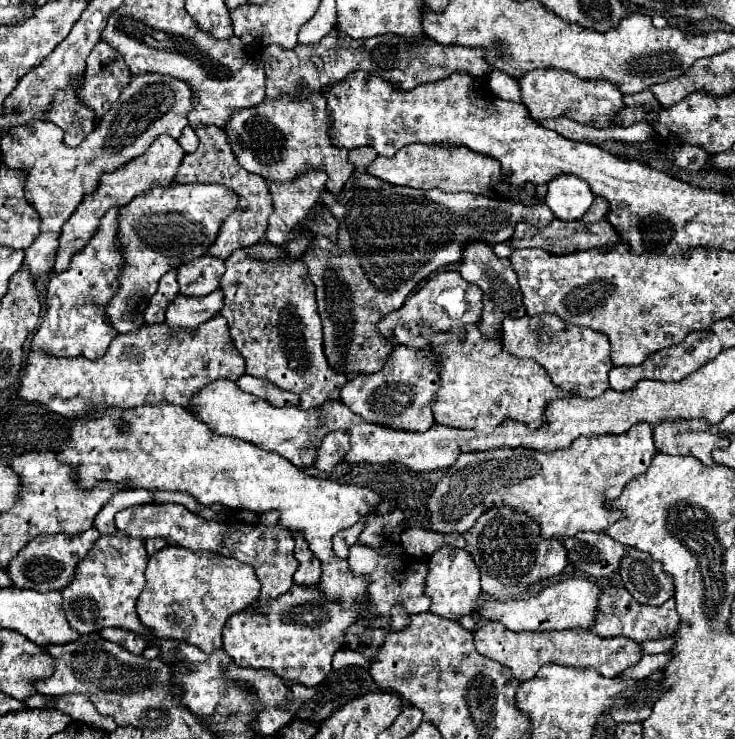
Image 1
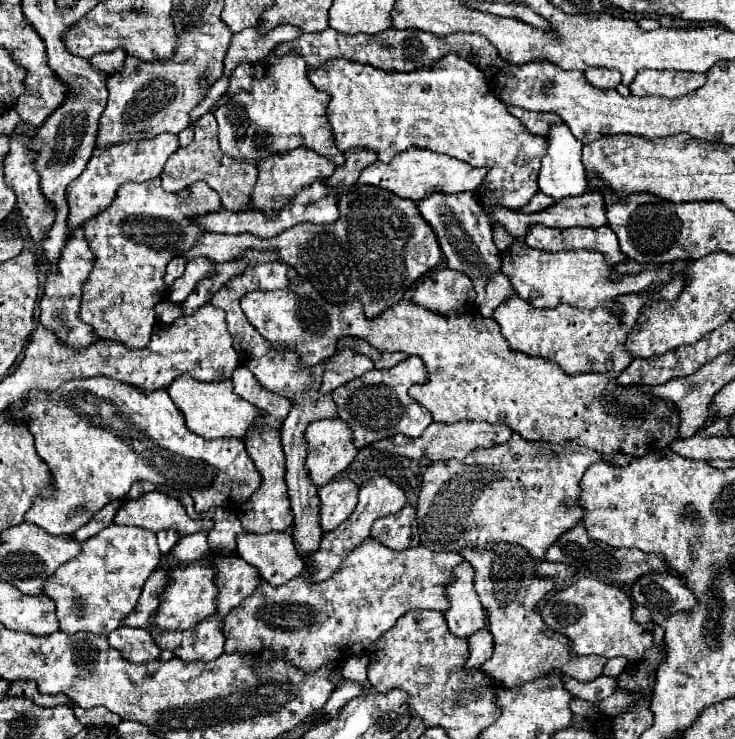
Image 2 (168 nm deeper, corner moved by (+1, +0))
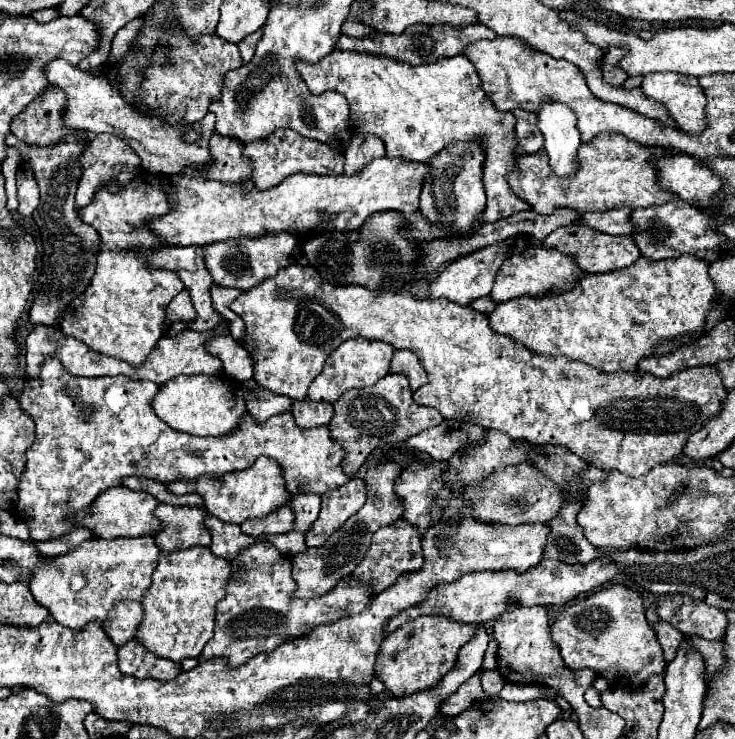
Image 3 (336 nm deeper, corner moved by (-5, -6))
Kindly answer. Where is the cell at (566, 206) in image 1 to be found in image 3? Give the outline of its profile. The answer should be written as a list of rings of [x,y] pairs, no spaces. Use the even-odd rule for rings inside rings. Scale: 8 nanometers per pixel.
[[[548,102],[538,112],[538,126],[546,140],[544,150],[552,172],[560,178],[576,174],[580,168],[580,132],[576,128],[576,116],[568,110],[568,106]]]

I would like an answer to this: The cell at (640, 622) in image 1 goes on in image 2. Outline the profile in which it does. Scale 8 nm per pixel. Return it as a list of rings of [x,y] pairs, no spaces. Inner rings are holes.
[[[634,606],[634,620],[640,624],[640,626],[644,626],[646,630],[652,630],[652,626],[654,626],[654,622],[652,622],[652,614],[648,612],[648,608],[644,608],[644,606]]]

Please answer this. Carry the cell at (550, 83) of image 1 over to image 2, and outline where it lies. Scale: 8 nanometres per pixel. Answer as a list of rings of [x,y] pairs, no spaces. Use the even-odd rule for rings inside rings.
[[[588,68],[586,80],[596,88],[608,90],[608,88],[616,88],[620,84],[620,72],[608,70],[608,68]]]

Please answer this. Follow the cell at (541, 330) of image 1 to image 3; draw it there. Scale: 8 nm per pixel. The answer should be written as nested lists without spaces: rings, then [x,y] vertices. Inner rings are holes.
[[[640,256],[630,268],[612,274],[584,274],[580,282],[556,296],[546,294],[542,298],[512,298],[496,306],[488,316],[494,332],[512,338],[536,354],[556,356],[562,354],[574,362],[584,362],[600,372],[634,372],[638,360],[652,354],[652,348],[660,340],[672,340],[682,334],[698,334],[706,322],[714,286],[708,276],[708,262],[696,256],[680,256],[672,260],[646,260]]]

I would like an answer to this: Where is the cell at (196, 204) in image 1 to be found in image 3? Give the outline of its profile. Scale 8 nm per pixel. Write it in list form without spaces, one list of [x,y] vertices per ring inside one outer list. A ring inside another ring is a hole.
[[[142,172],[136,182],[130,182],[128,188],[114,194],[98,190],[92,204],[78,210],[80,220],[100,234],[100,254],[90,286],[66,308],[60,324],[64,334],[74,336],[96,352],[126,360],[132,366],[140,366],[148,358],[162,338],[166,306],[184,290],[184,284],[174,272],[148,266],[152,250],[164,250],[168,244],[152,234],[146,220],[164,216],[168,210],[168,194],[164,192],[162,180],[148,172]]]

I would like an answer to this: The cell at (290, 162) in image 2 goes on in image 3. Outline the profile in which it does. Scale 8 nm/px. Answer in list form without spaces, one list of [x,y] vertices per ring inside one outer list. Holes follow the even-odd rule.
[[[276,130],[272,138],[244,144],[244,152],[248,154],[248,158],[254,160],[252,182],[258,190],[268,190],[296,172],[306,172],[306,174],[342,174],[344,172],[344,154],[336,154],[336,150],[332,150],[330,146],[324,146],[322,142],[316,142],[312,138],[304,138],[296,134],[294,130]]]

